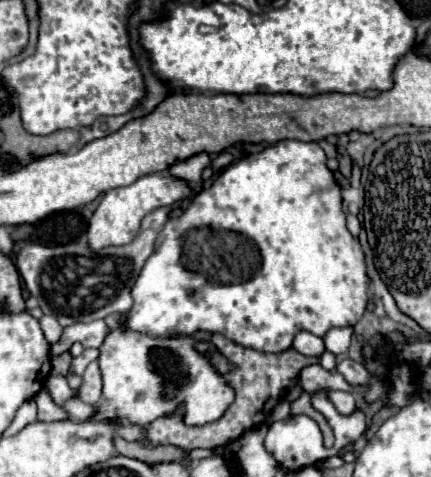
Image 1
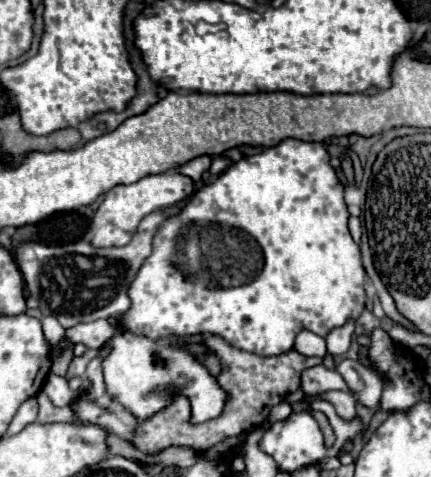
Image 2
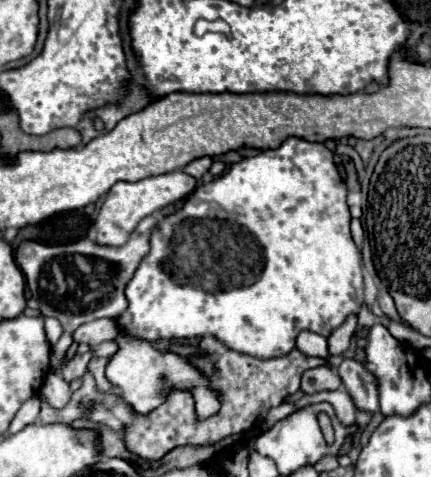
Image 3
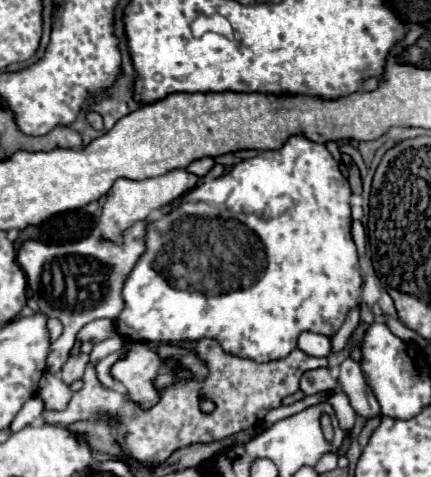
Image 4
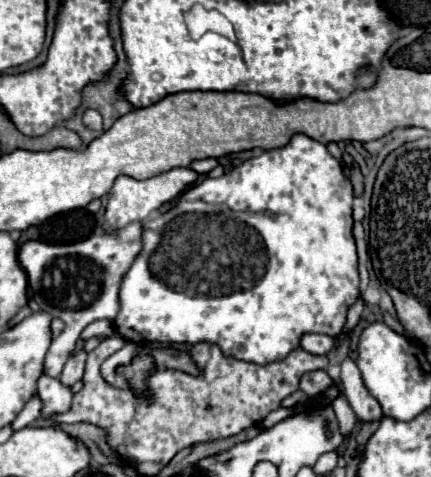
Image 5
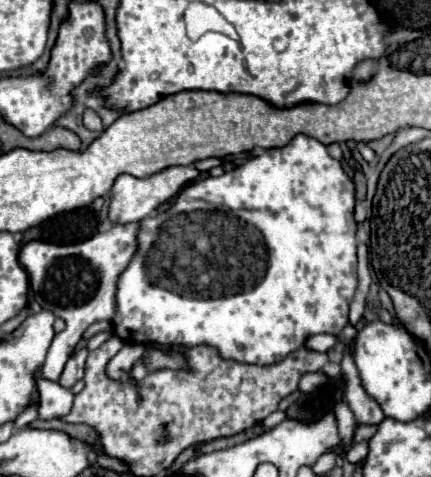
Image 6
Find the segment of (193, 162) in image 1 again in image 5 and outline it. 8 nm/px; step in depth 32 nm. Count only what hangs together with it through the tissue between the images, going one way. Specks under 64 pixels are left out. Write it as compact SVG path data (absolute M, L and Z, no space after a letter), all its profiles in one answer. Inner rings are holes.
M204 158L204 160L196 160L190 168L196 170L198 174L208 174L214 166L218 166L218 160L216 158Z

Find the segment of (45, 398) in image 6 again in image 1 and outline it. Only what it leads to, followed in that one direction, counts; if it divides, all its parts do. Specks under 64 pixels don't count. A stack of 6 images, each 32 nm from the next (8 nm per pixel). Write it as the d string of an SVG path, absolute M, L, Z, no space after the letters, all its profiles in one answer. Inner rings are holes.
M50 376L50 378L46 380L46 390L48 390L50 398L52 398L58 406L64 406L64 402L76 394L76 392L68 386L68 382L66 382L64 376Z

